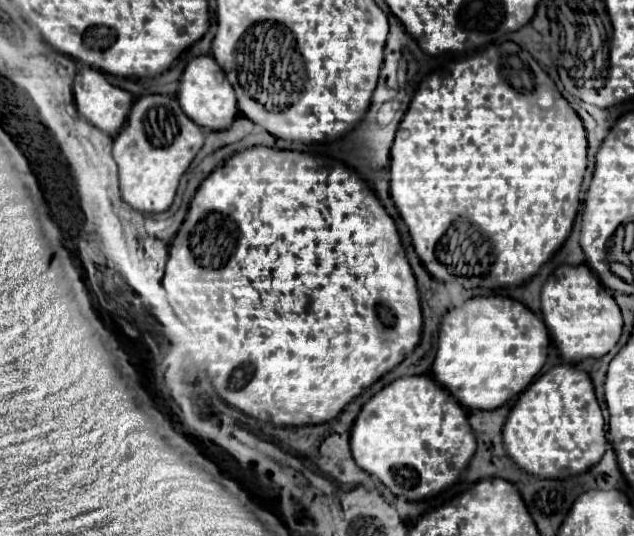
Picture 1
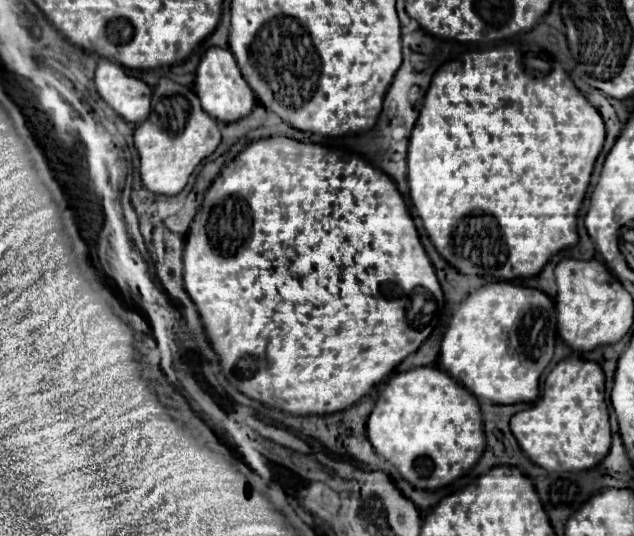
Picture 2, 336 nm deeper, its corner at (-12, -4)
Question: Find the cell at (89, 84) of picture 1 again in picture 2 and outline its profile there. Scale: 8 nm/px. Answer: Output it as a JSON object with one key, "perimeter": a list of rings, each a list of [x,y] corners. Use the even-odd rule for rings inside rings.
{"perimeter":[[[100,60],[94,76],[100,98],[126,122],[138,124],[148,118],[152,90],[142,80],[126,76],[120,64]]]}

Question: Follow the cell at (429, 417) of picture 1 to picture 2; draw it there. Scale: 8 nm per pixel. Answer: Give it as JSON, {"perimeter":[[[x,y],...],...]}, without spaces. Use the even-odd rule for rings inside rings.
{"perimeter":[[[432,366],[394,374],[382,390],[366,428],[374,450],[418,490],[433,491],[451,485],[478,462],[486,446],[476,396]]]}

